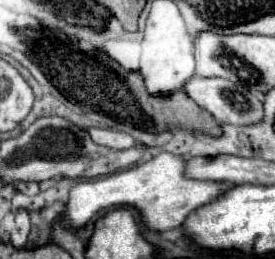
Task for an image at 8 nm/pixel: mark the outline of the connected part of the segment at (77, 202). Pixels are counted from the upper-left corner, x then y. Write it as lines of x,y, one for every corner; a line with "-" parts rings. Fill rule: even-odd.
161,151
157,157
145,161
143,165
131,167
127,171
119,171
95,181
77,183
71,189
65,213
65,227
81,227
85,225
97,211
113,207
113,205
133,205
141,211
143,221
149,229
169,231
181,227
189,213
195,209
223,197
233,185
223,181
201,181
185,175
187,159
183,155

